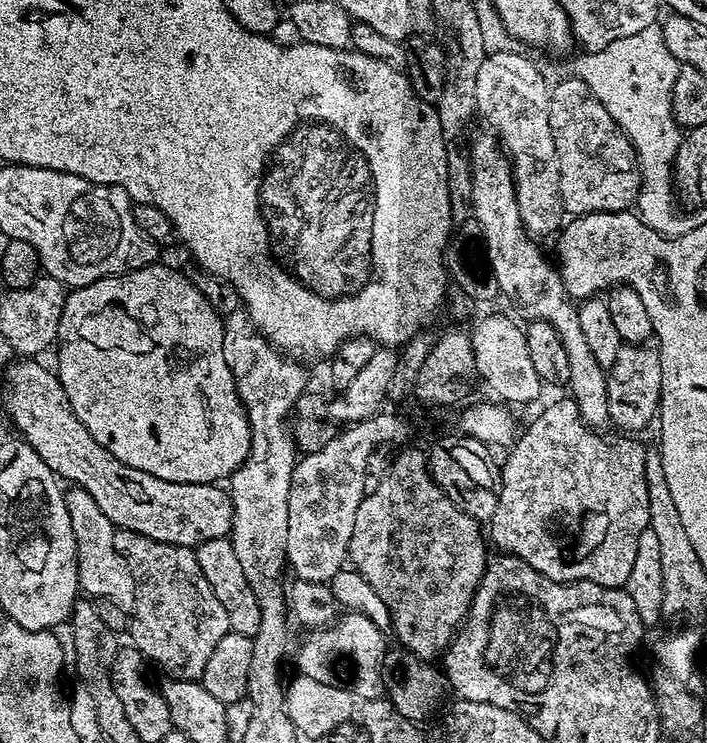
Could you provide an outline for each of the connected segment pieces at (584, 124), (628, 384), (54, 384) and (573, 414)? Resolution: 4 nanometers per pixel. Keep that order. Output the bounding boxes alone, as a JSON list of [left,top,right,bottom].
[[550,78,640,217],[606,343,662,434],[4,358,234,550],[490,398,650,588]]

